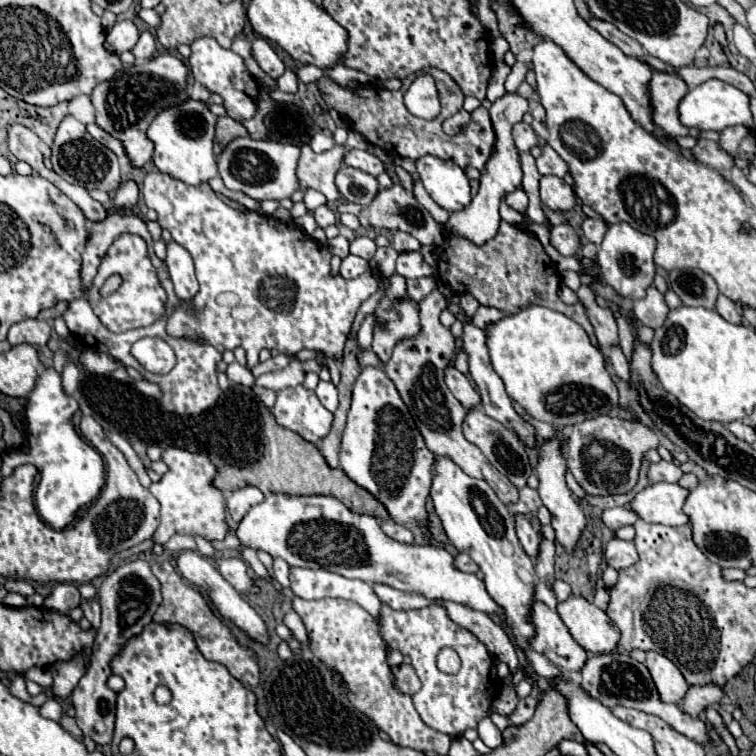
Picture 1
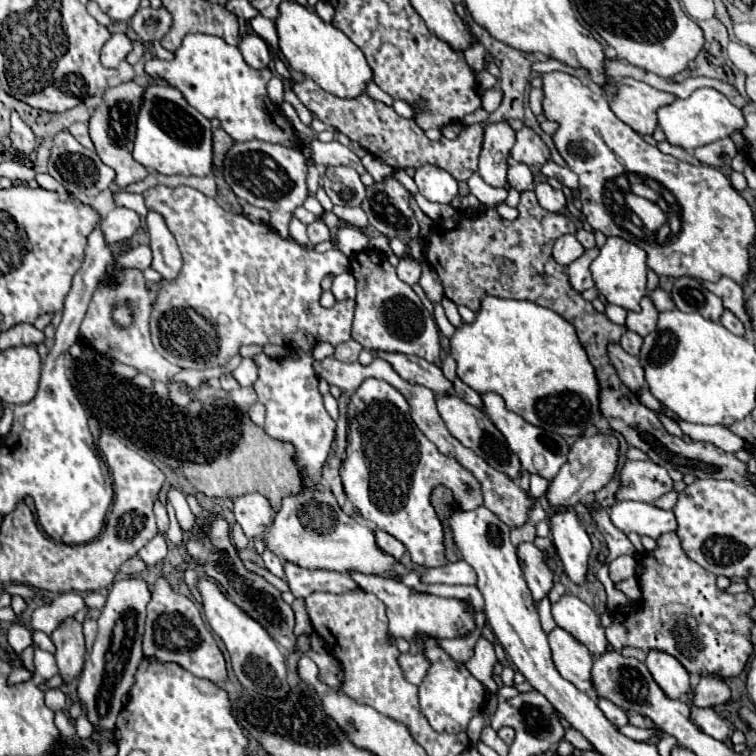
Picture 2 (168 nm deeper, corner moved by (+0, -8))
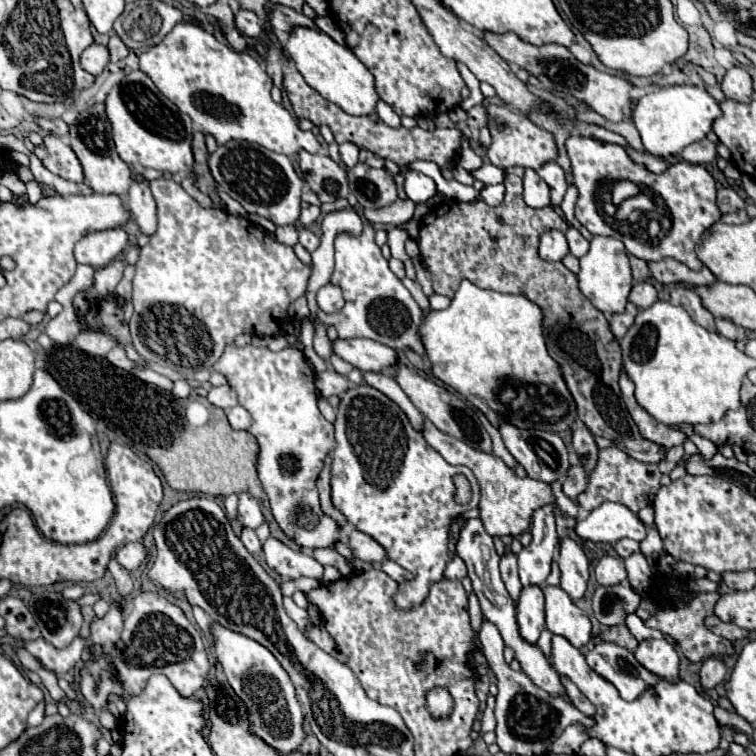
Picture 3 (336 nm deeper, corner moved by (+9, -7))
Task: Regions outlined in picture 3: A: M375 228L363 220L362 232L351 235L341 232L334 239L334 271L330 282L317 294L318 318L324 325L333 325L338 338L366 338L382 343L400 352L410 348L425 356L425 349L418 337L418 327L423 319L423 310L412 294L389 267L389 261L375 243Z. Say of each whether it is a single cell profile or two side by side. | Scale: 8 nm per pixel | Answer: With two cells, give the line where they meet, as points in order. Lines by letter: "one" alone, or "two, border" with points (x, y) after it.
A: two, border (329, 283), (336, 285), (340, 289), (344, 301), (343, 305), (334, 312), (319, 312)

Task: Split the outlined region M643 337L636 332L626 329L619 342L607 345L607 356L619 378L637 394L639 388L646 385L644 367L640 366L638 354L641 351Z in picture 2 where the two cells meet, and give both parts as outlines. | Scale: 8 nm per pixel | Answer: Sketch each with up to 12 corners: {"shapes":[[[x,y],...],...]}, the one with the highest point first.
{"shapes":[[[626,329],[618,343],[627,354],[638,357],[643,337]],[[617,342],[607,356],[619,378],[633,394],[646,385],[638,357]]]}

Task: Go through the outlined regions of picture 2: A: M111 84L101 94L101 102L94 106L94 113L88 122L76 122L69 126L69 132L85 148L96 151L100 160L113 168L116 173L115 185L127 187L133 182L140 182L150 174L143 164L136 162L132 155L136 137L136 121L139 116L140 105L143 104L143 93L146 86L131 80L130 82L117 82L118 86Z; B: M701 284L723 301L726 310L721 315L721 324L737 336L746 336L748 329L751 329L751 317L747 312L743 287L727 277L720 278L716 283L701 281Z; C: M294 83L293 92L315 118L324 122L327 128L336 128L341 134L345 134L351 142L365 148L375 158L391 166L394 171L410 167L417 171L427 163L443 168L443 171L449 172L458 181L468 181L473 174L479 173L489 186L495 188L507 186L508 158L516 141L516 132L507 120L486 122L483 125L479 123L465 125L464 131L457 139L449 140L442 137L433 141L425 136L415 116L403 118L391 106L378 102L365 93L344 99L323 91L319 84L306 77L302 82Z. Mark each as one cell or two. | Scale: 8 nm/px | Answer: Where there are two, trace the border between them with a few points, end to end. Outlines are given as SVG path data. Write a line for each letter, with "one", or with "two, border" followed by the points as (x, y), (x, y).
A: two, border (87, 122), (88, 136), (95, 150)
B: two, border (726, 309), (737, 318), (747, 329)
C: two, border (484, 124), (482, 146), (477, 158), (476, 172)

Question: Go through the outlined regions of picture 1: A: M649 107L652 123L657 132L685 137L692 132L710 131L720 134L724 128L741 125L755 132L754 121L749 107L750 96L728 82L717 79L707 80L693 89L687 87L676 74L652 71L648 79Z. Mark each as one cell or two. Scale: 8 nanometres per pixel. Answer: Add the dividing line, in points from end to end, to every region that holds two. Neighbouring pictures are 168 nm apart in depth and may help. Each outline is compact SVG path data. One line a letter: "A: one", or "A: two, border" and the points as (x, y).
A: two, border (689, 88), (679, 100), (676, 110), (678, 120), (691, 132)

